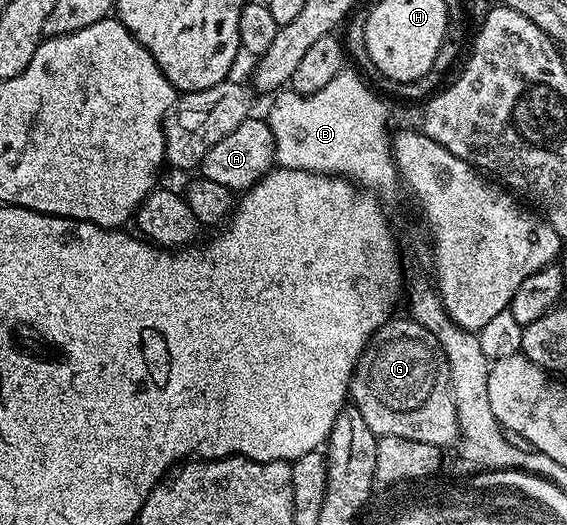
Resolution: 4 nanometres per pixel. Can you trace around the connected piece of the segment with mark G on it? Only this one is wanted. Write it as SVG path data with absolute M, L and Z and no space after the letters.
M408 316L399 317L379 326L365 350L361 352L361 357L353 368L353 380L349 382L352 408L357 409L359 415L363 415L363 423L367 423L367 427L371 427L371 431L378 438L398 437L446 447L445 445L456 442L459 437L457 412L449 386L447 355L439 339L435 339L435 335L427 331L427 327L415 323Z

